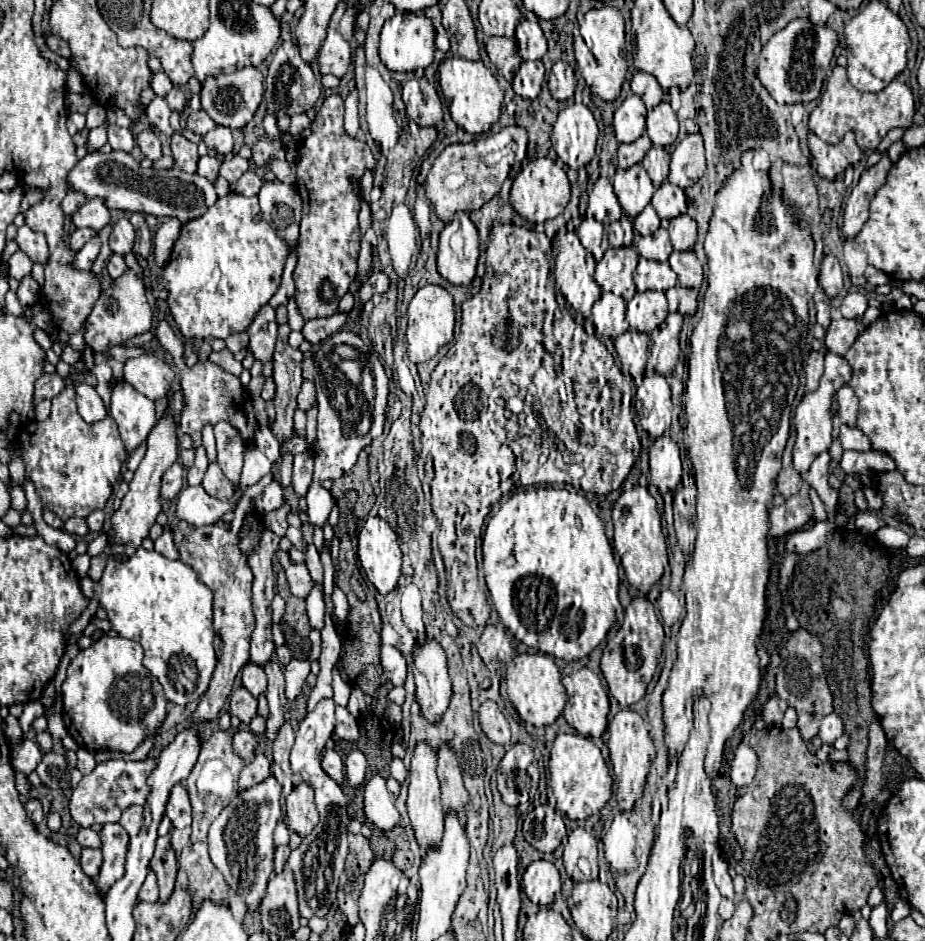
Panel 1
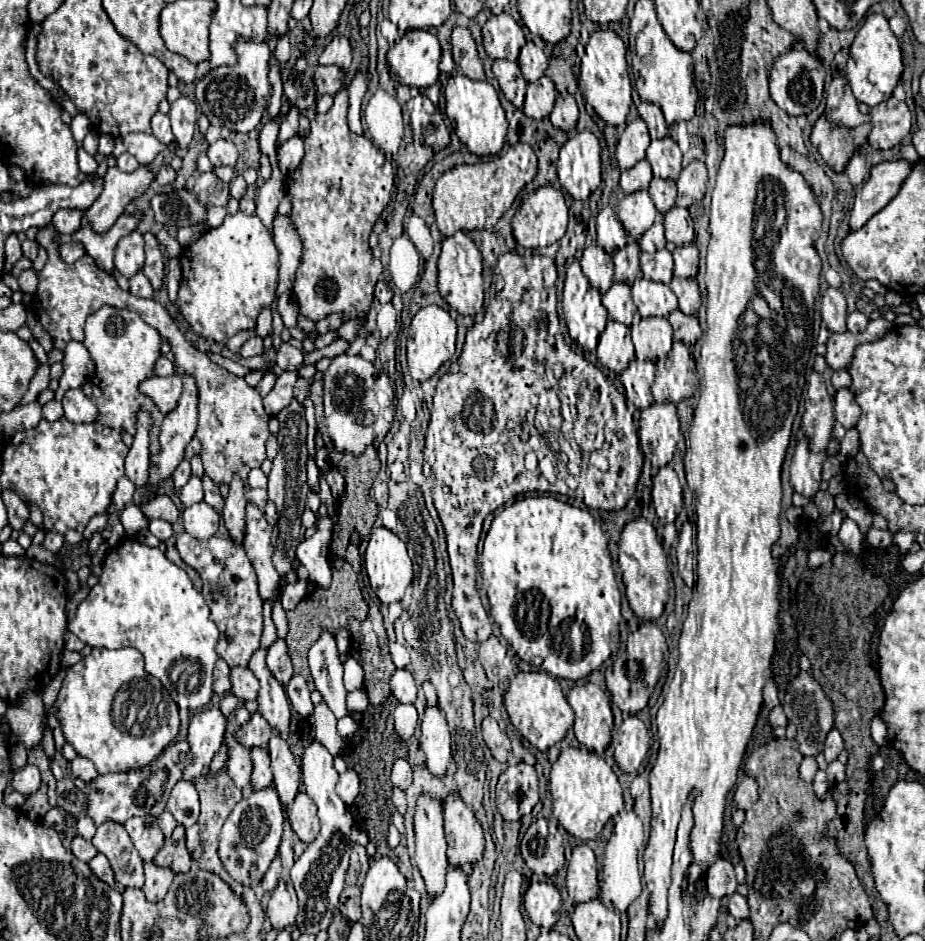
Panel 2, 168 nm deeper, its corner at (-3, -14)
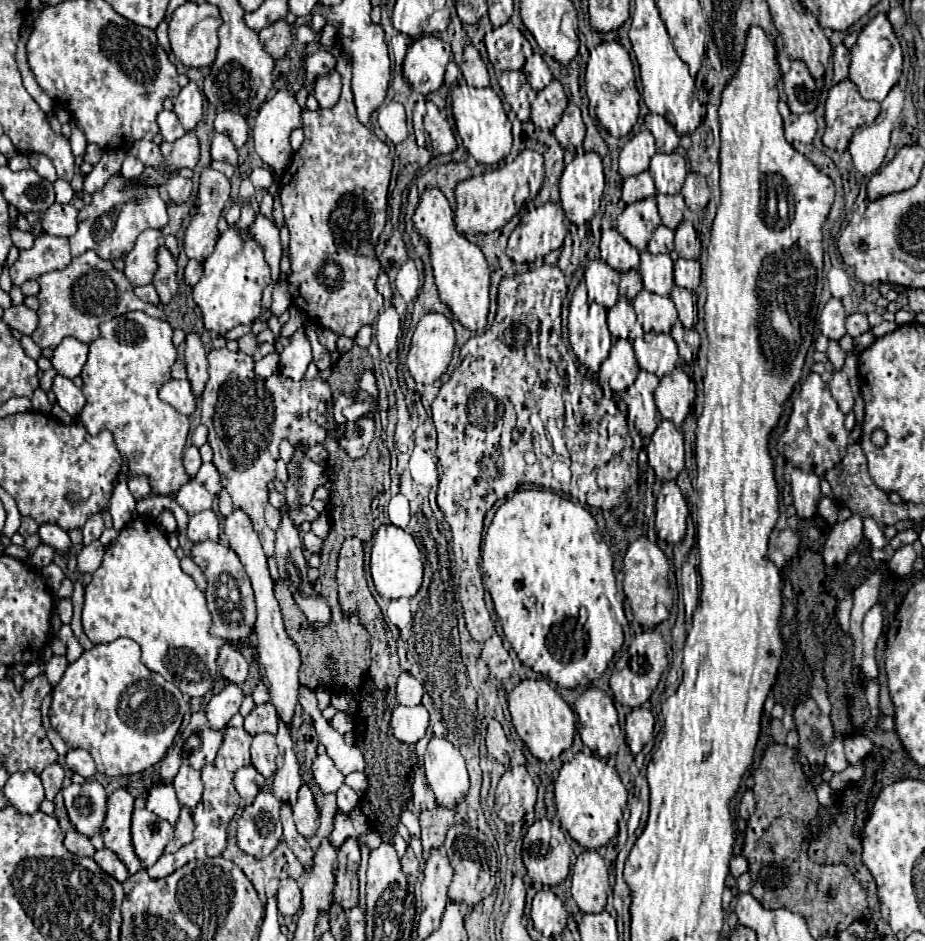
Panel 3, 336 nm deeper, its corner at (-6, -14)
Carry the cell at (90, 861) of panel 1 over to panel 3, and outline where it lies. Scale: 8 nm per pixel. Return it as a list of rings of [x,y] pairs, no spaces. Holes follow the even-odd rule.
[[[102,848],[102,850],[98,850],[96,854],[94,854],[94,860],[96,860],[96,864],[104,870],[104,872],[108,872],[112,878],[116,878],[118,882],[124,882],[130,874],[128,874],[128,870],[124,868],[124,864],[118,860],[118,856],[112,852],[112,850],[108,850],[108,848]]]

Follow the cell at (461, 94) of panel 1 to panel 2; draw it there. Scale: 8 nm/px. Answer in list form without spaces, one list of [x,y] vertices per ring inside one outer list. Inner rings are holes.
[[[463,74],[451,76],[445,86],[445,100],[445,114],[461,144],[469,152],[477,156],[493,156],[503,148],[507,134],[507,118],[505,110],[501,108],[497,90],[489,82],[475,82]]]

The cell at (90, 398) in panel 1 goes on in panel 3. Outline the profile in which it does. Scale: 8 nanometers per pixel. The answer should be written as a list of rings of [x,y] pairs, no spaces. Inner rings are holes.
[[[58,374],[58,376],[54,378],[52,392],[56,394],[60,408],[66,410],[70,416],[78,416],[80,410],[86,406],[86,398],[84,398],[82,390],[76,388],[70,378],[64,378],[64,376]]]

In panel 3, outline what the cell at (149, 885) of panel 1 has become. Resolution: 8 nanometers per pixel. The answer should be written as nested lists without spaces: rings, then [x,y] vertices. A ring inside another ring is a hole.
[[[226,728],[224,736],[222,736],[222,746],[216,754],[216,760],[212,764],[206,764],[202,768],[202,782],[204,782],[204,794],[202,794],[202,802],[194,808],[194,840],[186,846],[182,846],[178,852],[174,854],[162,854],[158,858],[158,862],[150,868],[146,868],[148,876],[152,880],[158,878],[166,878],[170,876],[174,870],[182,868],[186,862],[190,860],[204,860],[204,858],[212,858],[212,856],[220,856],[226,848],[226,828],[232,820],[232,816],[236,814],[236,808],[240,806],[240,796],[232,784],[232,776],[234,772],[244,766],[250,764],[250,742],[252,736],[244,732],[244,728]]]

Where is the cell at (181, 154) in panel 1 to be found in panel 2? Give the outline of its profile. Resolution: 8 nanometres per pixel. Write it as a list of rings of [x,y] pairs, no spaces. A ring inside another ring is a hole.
[[[181,94],[171,104],[169,118],[171,118],[175,140],[177,140],[179,148],[185,150],[189,146],[189,142],[193,140],[193,132],[195,132],[195,124],[197,124],[197,108],[195,108],[195,102],[189,96],[183,96]]]

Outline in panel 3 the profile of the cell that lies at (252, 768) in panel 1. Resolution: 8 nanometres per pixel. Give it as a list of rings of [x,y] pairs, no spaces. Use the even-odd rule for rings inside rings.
[[[256,734],[252,740],[252,766],[264,776],[270,778],[276,772],[276,756],[278,756],[278,748],[276,748],[276,740],[272,734]]]

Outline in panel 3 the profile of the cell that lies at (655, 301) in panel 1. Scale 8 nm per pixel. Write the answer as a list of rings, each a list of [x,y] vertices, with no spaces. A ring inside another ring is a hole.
[[[644,332],[634,340],[634,352],[640,368],[658,378],[672,372],[678,364],[678,346],[674,338],[664,332]]]

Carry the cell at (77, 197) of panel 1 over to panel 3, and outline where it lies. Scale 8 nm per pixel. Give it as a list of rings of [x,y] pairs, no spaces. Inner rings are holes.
[[[52,204],[42,216],[42,230],[52,236],[72,236],[78,228],[78,210],[72,204]]]

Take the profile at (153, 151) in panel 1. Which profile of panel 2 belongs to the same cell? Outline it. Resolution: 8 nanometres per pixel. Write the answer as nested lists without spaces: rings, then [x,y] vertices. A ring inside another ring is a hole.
[[[161,166],[159,168],[159,172],[157,172],[157,182],[161,184],[161,186],[169,186],[169,184],[173,184],[175,182],[175,178],[177,178],[177,172],[171,168],[171,166]]]

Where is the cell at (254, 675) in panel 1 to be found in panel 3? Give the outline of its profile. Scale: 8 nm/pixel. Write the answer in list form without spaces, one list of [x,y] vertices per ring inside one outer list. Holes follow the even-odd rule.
[[[224,644],[220,648],[220,654],[218,654],[218,668],[220,668],[220,672],[226,680],[242,686],[248,678],[248,668],[250,666],[240,652],[236,652],[232,646]]]

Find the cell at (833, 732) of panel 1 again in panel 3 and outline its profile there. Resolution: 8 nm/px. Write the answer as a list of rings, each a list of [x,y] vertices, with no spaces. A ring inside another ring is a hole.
[[[834,738],[832,744],[828,746],[828,752],[826,752],[826,766],[832,770],[832,772],[840,772],[848,766],[846,758],[844,758],[844,748],[842,748],[842,740],[840,738]]]

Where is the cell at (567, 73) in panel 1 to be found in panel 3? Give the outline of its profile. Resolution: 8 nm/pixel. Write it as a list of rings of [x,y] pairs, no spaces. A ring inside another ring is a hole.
[[[570,102],[566,106],[560,122],[554,128],[554,136],[558,138],[558,142],[560,142],[562,148],[572,150],[572,148],[576,148],[576,146],[582,144],[584,132],[586,132],[586,128],[584,128],[582,116],[580,116],[580,108],[574,102]]]

